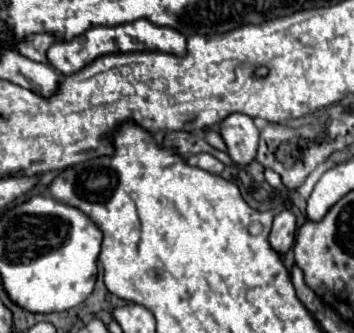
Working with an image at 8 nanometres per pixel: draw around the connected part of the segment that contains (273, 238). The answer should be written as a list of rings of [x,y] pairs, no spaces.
[[[282,210],[278,216],[274,216],[268,242],[278,254],[286,254],[294,244],[294,236],[296,236],[296,216],[290,210]]]

